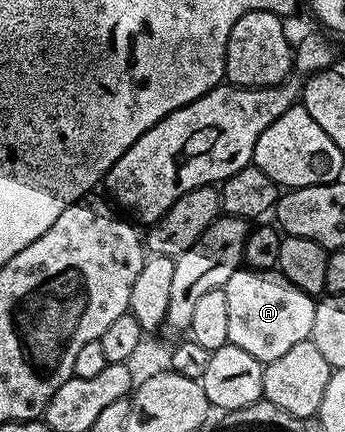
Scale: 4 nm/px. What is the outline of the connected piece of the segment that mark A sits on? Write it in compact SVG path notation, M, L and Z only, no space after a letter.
M235 270L223 286L226 305L230 315L228 341L231 345L250 352L259 362L278 360L294 344L309 341L314 328L314 312L317 299L302 292L286 280L283 274L271 270Z

